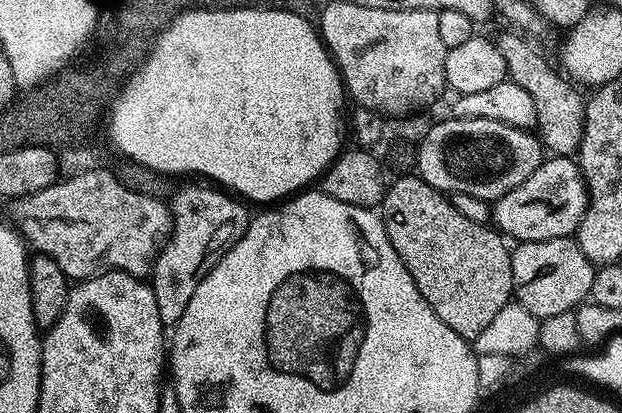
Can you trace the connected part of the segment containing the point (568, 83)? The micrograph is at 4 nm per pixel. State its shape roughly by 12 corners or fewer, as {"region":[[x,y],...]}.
{"region":[[512,32],[498,36],[507,79],[534,98],[553,157],[580,150],[586,96]]}

